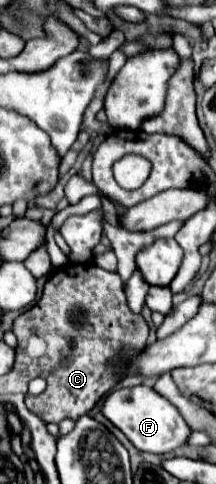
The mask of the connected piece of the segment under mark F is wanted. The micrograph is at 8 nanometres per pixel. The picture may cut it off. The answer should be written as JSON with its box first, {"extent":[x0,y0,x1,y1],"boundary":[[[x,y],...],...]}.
{"extent":[101,384,191,454],"boundary":[[[145,384],[111,390],[103,400],[101,412],[111,424],[115,424],[129,438],[129,442],[137,450],[143,450],[143,452],[153,452],[153,454],[171,452],[183,446],[191,432],[191,428],[187,426],[179,410],[167,398],[163,398],[161,394],[157,394],[153,388]]]}

